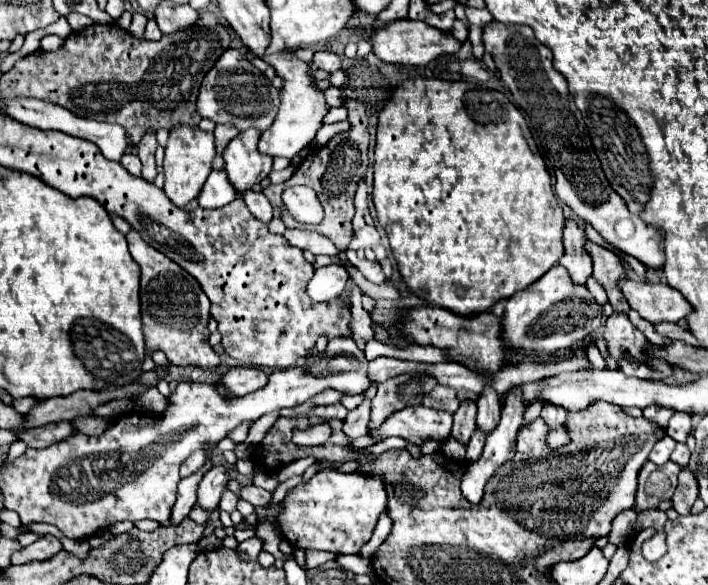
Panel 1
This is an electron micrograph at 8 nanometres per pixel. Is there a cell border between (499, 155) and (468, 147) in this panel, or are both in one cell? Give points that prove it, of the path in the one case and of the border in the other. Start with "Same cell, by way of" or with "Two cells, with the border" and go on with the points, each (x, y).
Same cell, by way of (483, 149)

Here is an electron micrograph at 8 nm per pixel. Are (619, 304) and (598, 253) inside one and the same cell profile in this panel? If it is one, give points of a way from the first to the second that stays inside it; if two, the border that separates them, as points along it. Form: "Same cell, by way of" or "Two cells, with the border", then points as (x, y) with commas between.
Same cell, by way of (605, 280)

